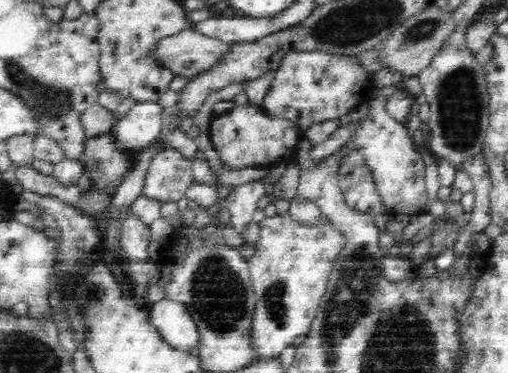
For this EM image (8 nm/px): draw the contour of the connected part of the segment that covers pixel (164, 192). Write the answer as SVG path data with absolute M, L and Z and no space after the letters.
M169 148L153 158L147 170L143 192L160 203L177 202L185 197L192 181L191 161L177 148Z

